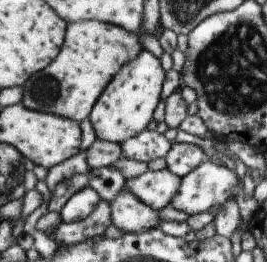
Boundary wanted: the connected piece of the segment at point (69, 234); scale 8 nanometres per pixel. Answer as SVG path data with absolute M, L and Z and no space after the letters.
M100 199L86 218L60 223L52 238L58 246L69 246L102 235L111 224L109 203Z

